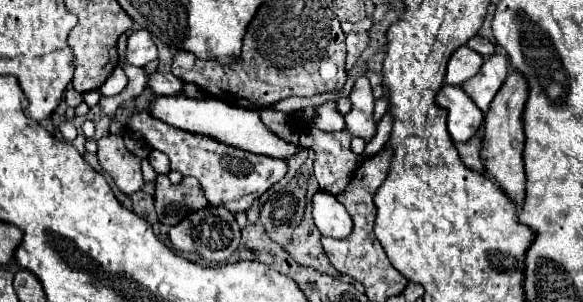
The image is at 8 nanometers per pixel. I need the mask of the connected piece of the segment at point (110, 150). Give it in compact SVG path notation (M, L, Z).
M106 135L96 141L98 143L98 161L102 169L114 179L116 187L132 195L142 189L142 173L140 173L140 157L130 153L124 145L122 135Z

